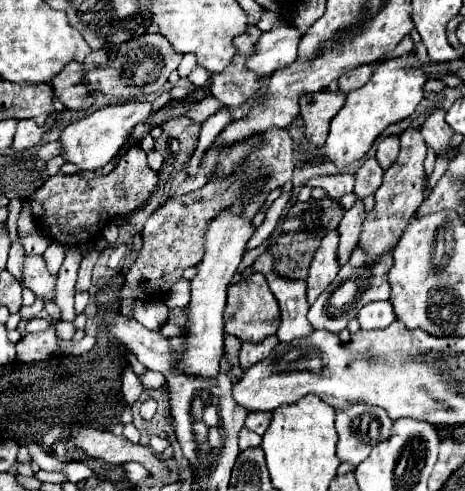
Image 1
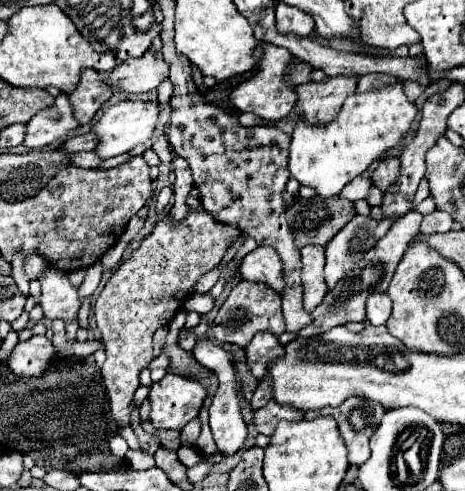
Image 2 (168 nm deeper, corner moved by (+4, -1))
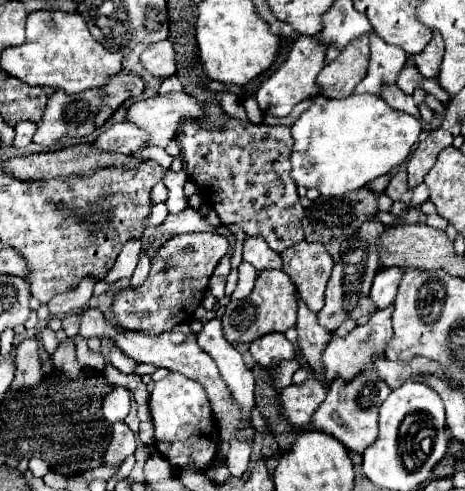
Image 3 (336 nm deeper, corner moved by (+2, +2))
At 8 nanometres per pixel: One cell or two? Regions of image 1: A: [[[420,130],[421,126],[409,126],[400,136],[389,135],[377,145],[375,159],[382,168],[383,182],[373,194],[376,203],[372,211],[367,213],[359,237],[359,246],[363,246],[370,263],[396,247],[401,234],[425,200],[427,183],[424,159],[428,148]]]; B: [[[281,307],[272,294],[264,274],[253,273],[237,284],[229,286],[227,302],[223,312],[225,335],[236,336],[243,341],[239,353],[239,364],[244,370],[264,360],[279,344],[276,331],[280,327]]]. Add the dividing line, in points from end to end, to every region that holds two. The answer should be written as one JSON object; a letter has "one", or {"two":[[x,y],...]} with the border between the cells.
{"A":{"two":[[399,136],[397,158],[383,171]]},"B":{"two":[[274,335],[267,335],[259,341],[243,341]]}}

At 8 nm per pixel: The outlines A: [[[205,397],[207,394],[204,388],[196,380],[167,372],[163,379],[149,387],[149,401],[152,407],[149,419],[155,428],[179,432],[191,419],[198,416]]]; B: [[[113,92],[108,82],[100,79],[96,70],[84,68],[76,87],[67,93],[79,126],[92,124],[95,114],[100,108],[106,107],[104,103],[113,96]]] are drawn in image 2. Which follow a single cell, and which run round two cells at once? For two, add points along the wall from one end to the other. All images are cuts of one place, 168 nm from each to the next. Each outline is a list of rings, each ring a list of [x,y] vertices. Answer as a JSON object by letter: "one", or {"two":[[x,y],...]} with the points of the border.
{"A":"one","B":"one"}

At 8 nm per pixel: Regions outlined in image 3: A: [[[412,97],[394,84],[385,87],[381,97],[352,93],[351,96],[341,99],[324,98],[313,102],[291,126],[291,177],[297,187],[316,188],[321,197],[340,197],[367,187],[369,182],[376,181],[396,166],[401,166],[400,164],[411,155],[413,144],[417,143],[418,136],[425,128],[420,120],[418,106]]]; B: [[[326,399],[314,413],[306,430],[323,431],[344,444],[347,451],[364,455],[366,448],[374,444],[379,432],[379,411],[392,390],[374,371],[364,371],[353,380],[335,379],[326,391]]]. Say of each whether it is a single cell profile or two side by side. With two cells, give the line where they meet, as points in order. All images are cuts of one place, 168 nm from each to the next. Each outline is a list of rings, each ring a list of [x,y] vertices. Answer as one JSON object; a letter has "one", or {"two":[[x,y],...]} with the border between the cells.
{"A":{"two":[[381,96],[391,107],[410,113],[419,120]]},"B":"one"}

